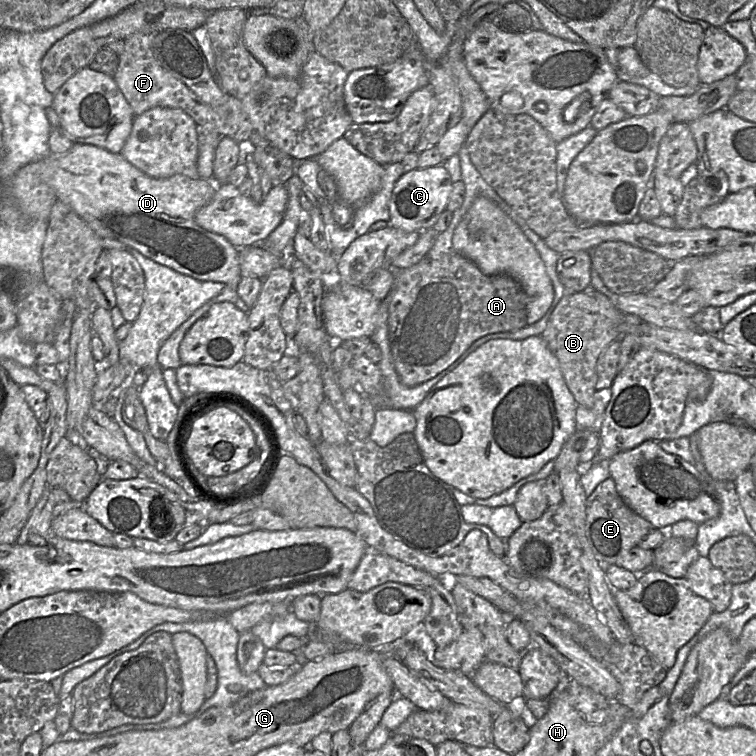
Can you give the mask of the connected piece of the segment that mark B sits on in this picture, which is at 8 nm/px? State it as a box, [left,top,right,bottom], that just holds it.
[540,294,643,408]

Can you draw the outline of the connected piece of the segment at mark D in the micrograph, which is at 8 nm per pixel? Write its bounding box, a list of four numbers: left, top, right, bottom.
[40,144,242,288]

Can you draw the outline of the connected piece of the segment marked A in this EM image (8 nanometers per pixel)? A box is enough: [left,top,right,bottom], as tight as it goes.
[383,253,528,387]

